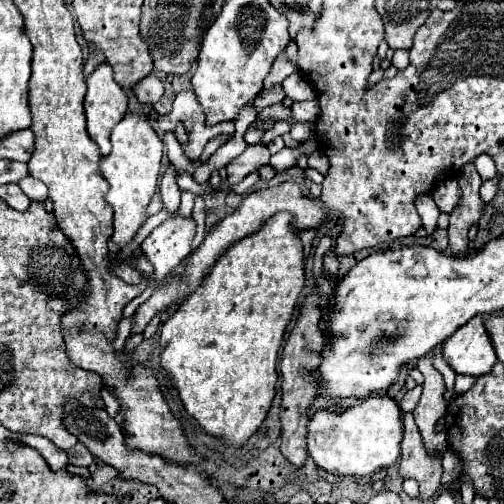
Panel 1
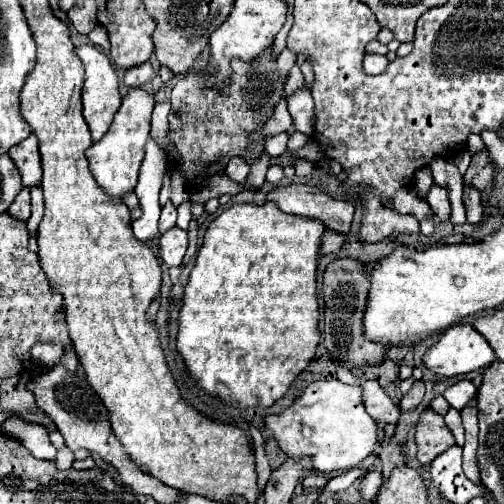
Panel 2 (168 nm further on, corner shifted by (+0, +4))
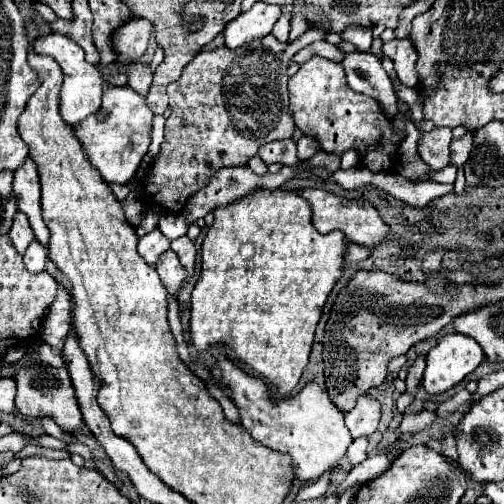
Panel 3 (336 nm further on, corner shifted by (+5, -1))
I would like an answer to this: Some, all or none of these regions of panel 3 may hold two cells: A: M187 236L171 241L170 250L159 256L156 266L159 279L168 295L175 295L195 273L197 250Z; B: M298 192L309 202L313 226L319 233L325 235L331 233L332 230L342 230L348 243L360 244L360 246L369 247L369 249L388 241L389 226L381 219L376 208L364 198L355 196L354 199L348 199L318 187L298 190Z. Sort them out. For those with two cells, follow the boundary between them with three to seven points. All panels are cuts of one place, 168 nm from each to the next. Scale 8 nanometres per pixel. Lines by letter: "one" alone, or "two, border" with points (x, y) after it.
A: two, border (170, 250), (178, 257), (178, 260), (184, 267), (186, 280)
B: one

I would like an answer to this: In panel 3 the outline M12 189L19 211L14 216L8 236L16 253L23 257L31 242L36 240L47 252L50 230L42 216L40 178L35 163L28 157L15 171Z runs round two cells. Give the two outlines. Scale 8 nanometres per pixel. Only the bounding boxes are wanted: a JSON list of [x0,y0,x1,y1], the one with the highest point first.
[[12,157,50,251],[8,211,37,257]]

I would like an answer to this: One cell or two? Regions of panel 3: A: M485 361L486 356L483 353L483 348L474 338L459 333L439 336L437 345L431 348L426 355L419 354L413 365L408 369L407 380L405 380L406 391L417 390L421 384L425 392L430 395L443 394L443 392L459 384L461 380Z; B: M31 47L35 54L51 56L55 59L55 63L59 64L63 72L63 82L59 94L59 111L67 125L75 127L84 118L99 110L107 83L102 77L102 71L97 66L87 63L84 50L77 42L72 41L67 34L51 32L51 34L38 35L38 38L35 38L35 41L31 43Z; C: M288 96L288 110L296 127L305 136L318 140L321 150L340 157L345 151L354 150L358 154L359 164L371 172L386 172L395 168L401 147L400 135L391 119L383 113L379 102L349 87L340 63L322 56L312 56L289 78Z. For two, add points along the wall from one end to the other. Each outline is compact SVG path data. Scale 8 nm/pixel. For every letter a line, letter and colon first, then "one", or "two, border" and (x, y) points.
A: two, border (426, 355), (425, 367), (420, 383)
B: one
C: one

